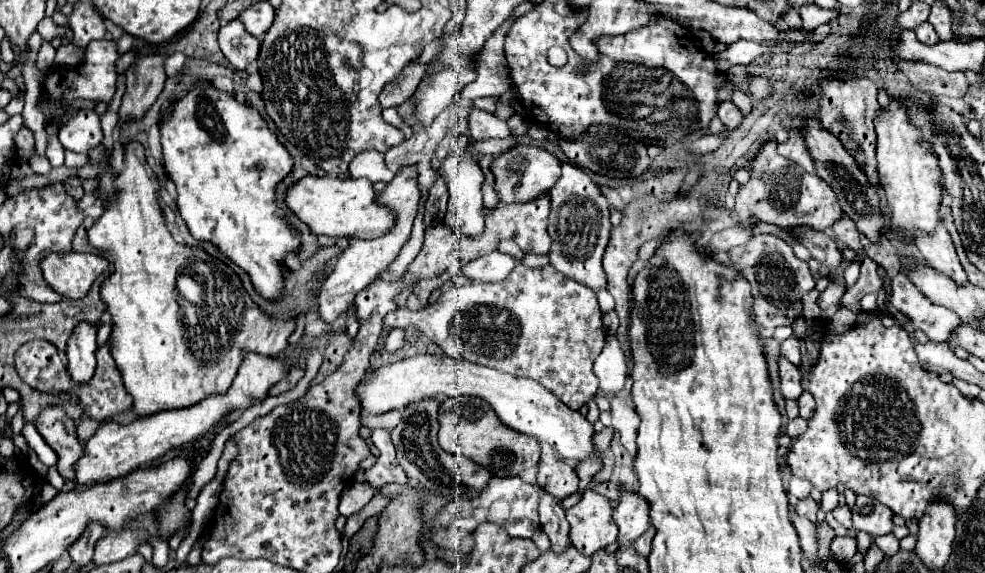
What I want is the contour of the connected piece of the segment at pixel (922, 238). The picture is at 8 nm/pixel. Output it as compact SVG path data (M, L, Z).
M942 224L936 228L932 236L918 232L916 242L918 242L916 246L920 250L920 256L926 260L928 266L934 266L934 270L938 270L940 274L946 274L958 284L968 284L966 272L960 266L960 260L956 256L952 238Z

